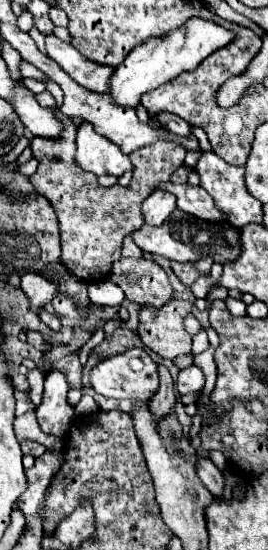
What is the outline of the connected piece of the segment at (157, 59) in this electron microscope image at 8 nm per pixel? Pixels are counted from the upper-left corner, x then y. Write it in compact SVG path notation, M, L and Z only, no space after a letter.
M195 17L195 19L187 21L187 25L183 25L183 29L175 29L161 39L145 41L143 45L135 47L119 67L115 67L115 71L109 79L111 101L115 105L123 105L123 107L137 107L143 93L161 87L163 83L175 79L183 71L195 69L207 55L211 55L215 49L221 49L223 45L227 45L233 39L235 39L235 35L231 31L227 31L207 19Z

